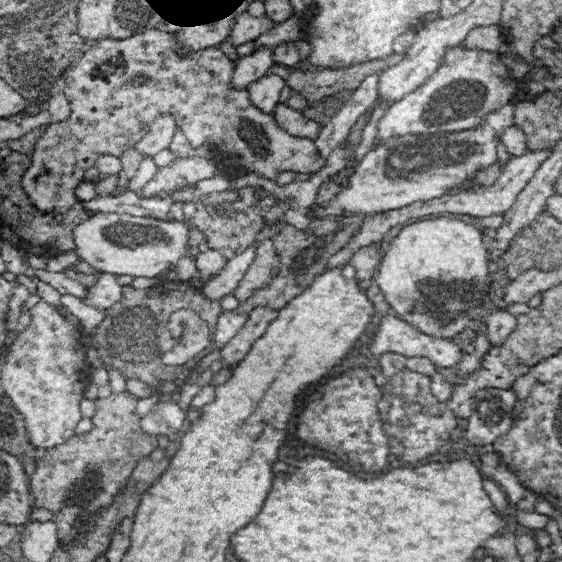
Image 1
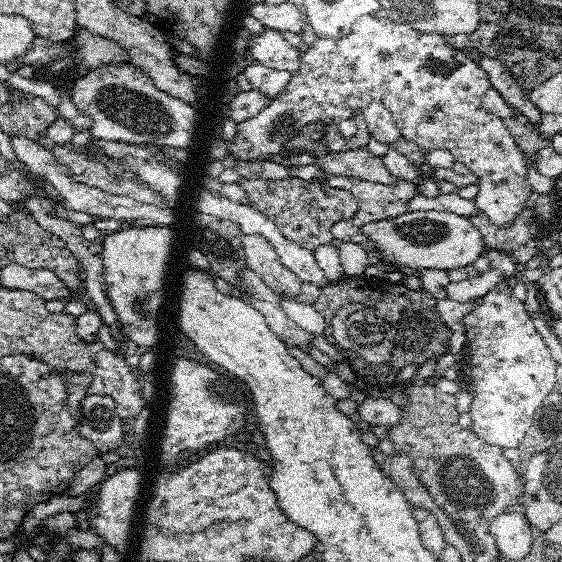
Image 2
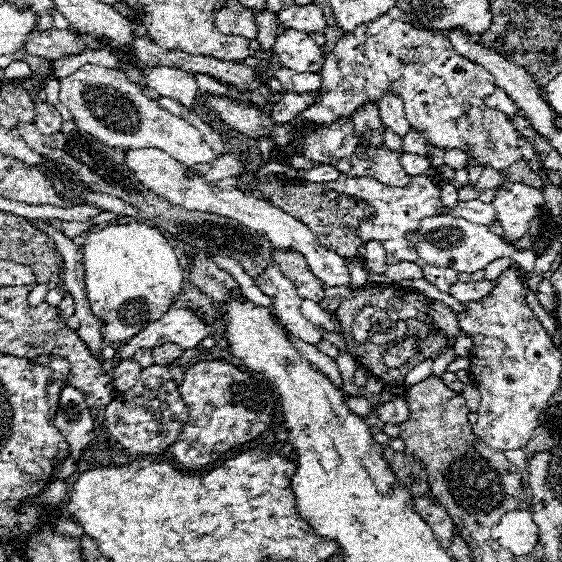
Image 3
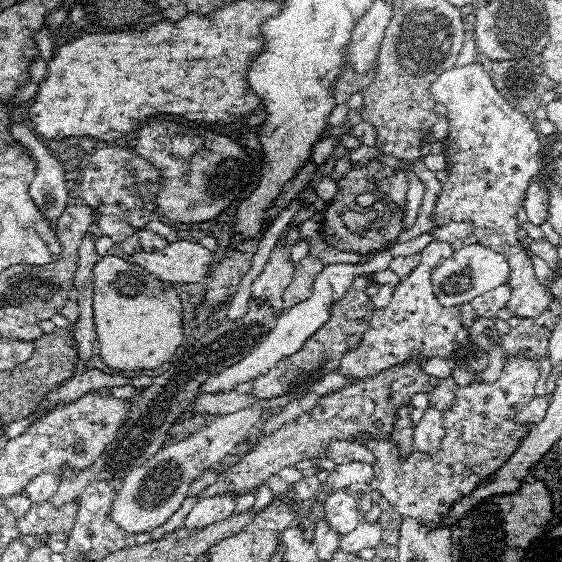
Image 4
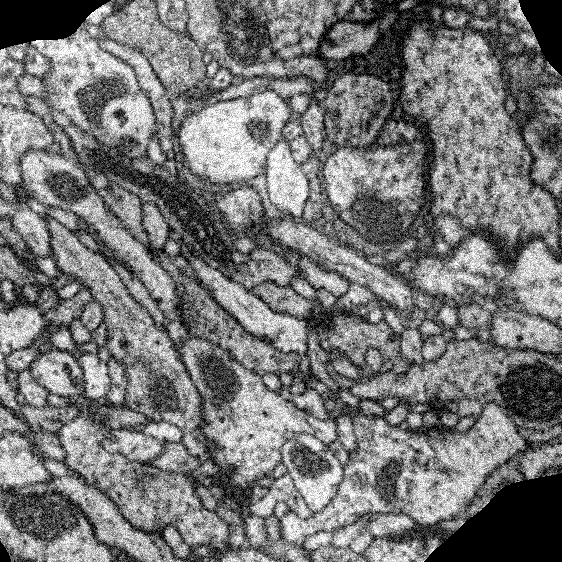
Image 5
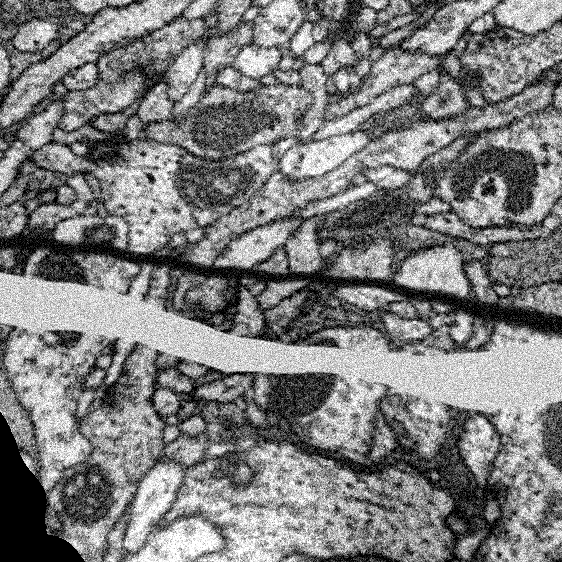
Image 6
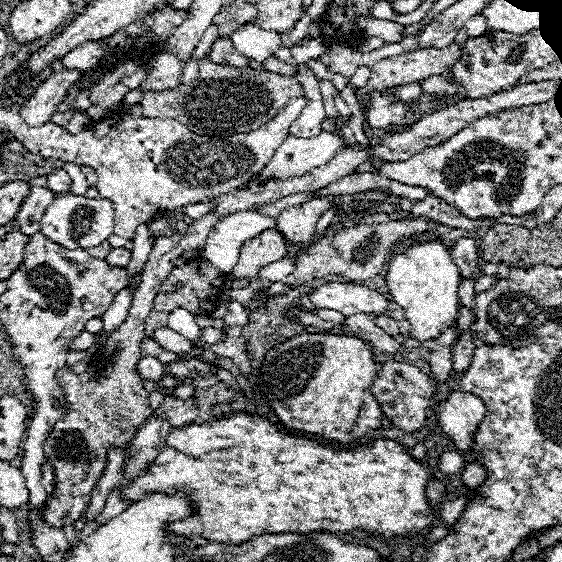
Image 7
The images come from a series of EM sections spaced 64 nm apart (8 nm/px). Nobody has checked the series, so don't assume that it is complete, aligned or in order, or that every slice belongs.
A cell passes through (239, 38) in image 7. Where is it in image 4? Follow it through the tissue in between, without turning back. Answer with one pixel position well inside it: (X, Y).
(354, 472)

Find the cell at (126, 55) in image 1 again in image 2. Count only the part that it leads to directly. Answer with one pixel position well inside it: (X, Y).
(435, 91)

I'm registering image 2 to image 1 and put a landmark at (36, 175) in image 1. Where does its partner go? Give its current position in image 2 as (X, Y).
(515, 173)

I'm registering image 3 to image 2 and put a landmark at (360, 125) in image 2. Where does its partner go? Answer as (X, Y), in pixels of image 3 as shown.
(380, 130)

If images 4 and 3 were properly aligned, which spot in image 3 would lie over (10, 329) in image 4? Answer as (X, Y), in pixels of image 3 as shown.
(5, 297)

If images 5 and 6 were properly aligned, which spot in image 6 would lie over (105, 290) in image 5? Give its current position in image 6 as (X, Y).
(336, 97)

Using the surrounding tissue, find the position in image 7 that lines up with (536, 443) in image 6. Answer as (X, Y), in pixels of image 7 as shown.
(523, 413)

